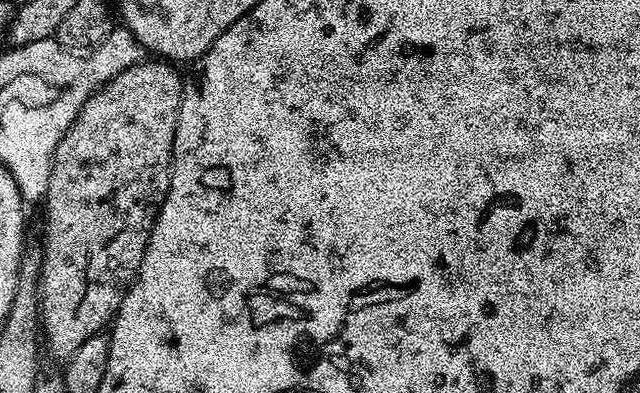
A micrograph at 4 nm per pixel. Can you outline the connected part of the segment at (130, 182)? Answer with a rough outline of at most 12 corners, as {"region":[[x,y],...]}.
{"region":[[144,60],[51,157],[45,350],[114,319],[171,187],[184,79]]}

